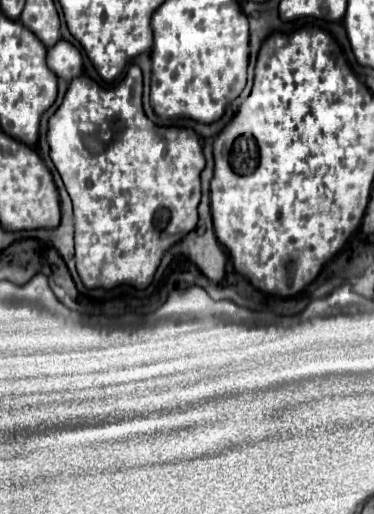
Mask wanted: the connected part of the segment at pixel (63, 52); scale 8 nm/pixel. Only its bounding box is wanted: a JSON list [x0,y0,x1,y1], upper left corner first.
[48,40,82,82]

